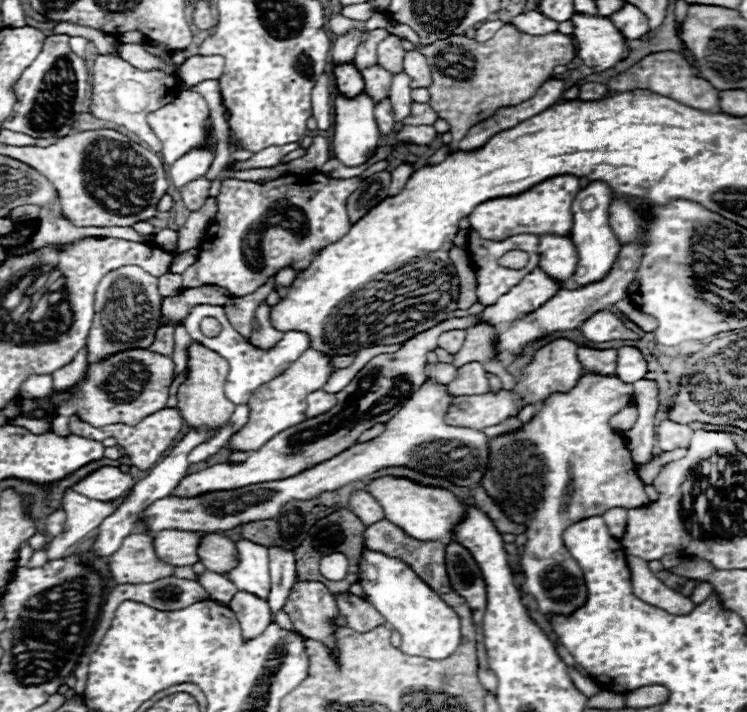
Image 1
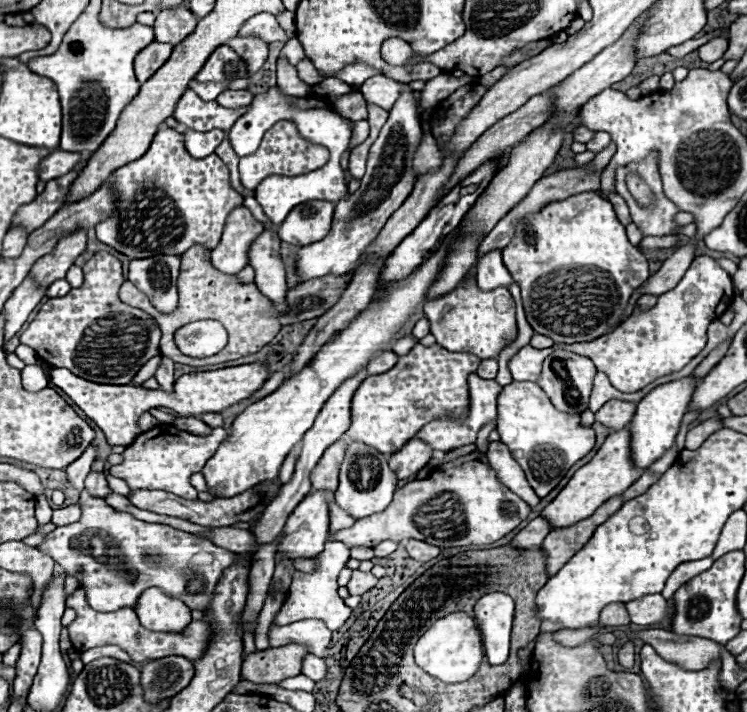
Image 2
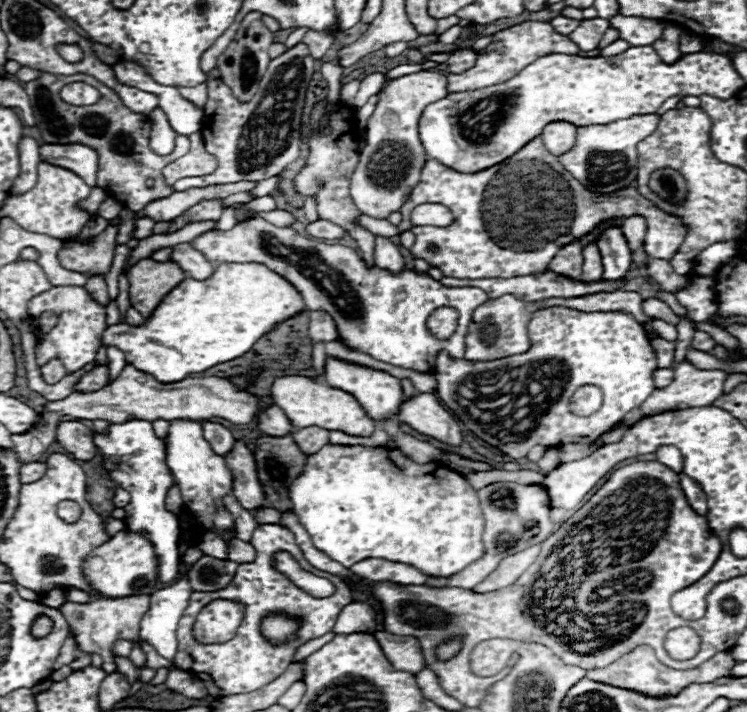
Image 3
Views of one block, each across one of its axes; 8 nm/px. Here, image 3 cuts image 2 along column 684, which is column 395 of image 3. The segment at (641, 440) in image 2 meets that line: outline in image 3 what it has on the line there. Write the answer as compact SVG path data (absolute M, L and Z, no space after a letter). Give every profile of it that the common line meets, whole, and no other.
M326 358L324 382L332 388L340 388L340 390L352 394L362 404L362 408L370 414L370 418L374 418L374 420L384 420L386 416L396 414L398 406L404 400L402 386L400 386L398 378L394 378L394 376L382 372L382 370L366 368L366 366L360 366L360 364L350 364L350 362L344 362L344 360L338 360L338 358Z

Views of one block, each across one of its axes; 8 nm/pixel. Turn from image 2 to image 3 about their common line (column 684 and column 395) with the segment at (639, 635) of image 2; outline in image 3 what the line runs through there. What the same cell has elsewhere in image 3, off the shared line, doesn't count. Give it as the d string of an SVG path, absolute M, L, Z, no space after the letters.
M378 632L374 634L374 638L380 642L386 658L396 670L416 674L424 668L422 648L414 636L392 636L386 632Z

